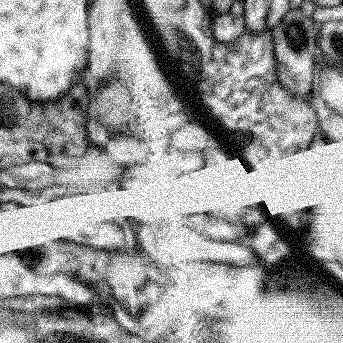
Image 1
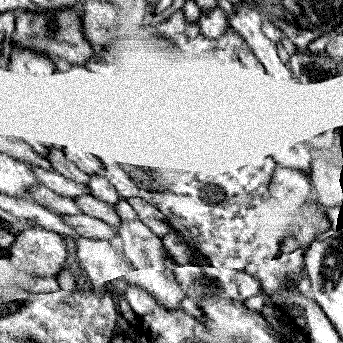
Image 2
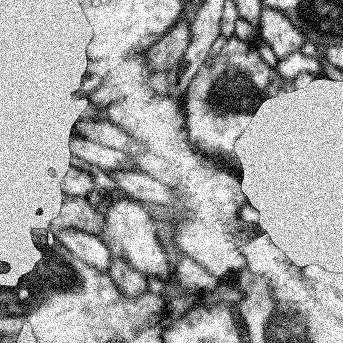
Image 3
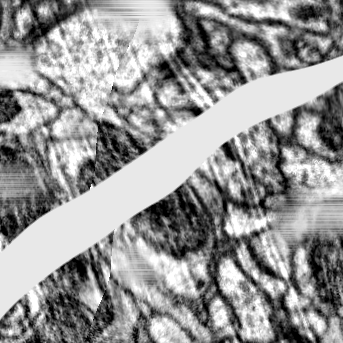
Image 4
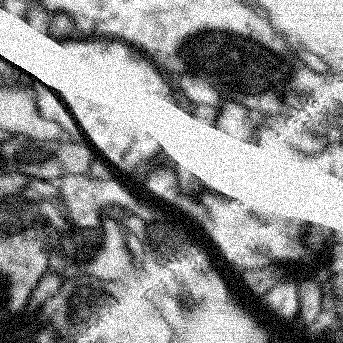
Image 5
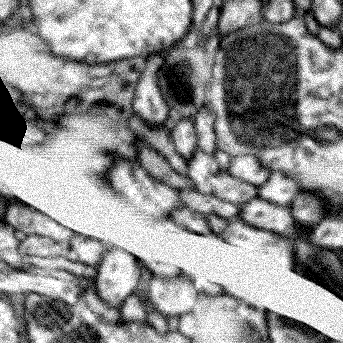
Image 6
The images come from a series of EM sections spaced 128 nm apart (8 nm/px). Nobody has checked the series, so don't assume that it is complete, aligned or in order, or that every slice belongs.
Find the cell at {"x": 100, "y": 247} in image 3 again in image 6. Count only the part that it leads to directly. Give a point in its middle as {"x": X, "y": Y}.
{"x": 9, "y": 282}

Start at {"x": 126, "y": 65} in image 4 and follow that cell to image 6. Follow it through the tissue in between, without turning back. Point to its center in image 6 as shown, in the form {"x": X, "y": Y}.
{"x": 123, "y": 1}

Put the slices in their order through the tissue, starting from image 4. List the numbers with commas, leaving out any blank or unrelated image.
4, 5, 3, 2, 6, 1

